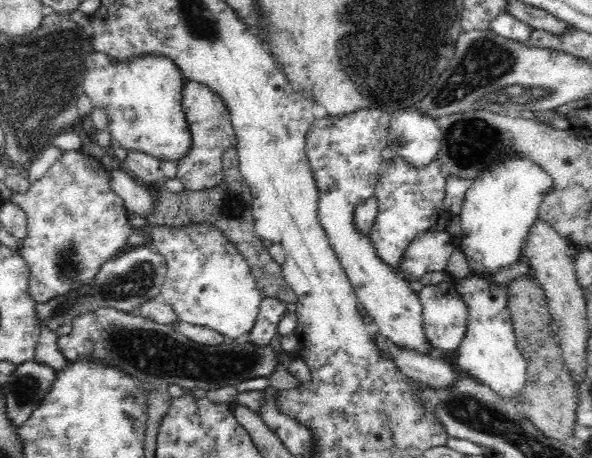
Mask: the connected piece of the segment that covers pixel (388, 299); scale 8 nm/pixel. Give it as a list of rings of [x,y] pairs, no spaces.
[[[359,109],[348,115],[330,116],[316,120],[306,134],[306,157],[310,162],[314,180],[318,187],[318,217],[328,240],[344,267],[355,293],[366,309],[367,314],[376,322],[379,333],[386,336],[390,345],[401,348],[413,348],[415,353],[438,355],[439,353],[428,344],[422,322],[422,303],[417,293],[412,291],[409,280],[402,273],[396,274],[389,266],[378,258],[374,245],[368,236],[358,233],[354,227],[354,209],[372,197],[380,165],[383,164],[381,153],[388,147],[388,134],[391,126],[391,114],[380,109]]]

